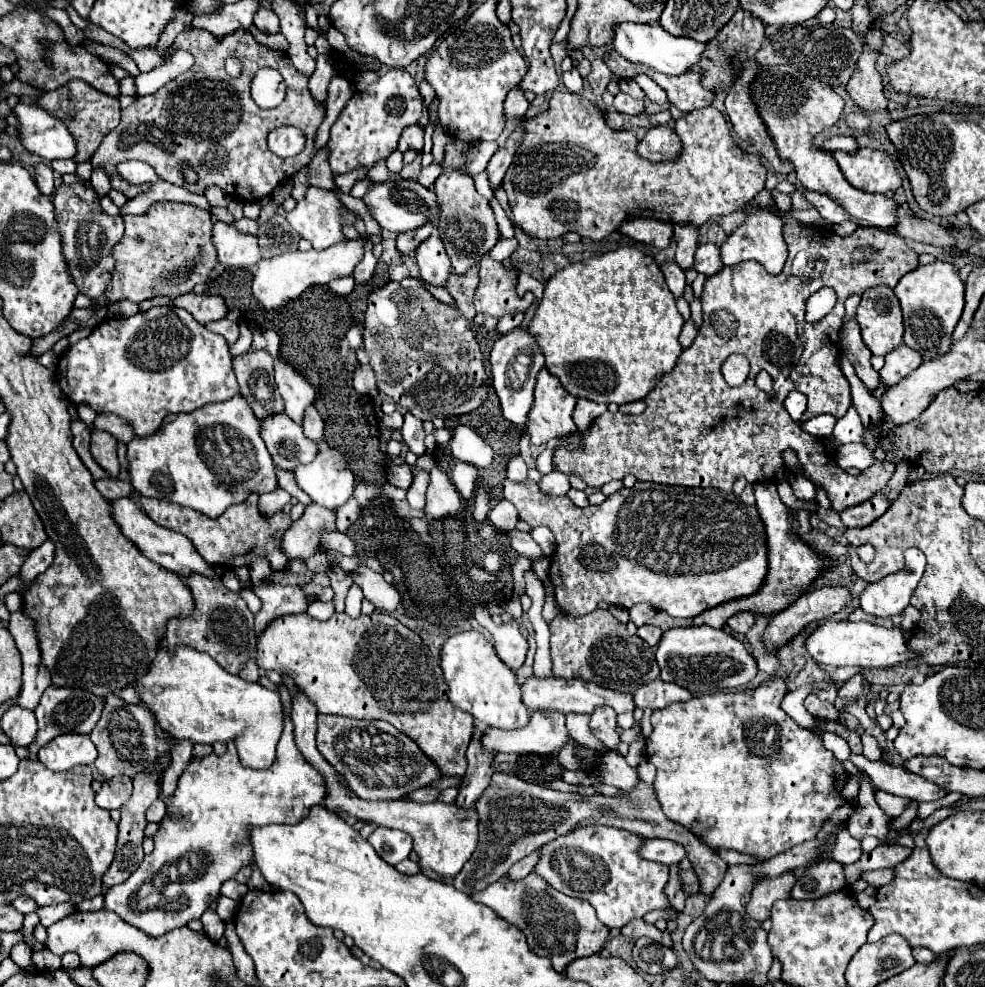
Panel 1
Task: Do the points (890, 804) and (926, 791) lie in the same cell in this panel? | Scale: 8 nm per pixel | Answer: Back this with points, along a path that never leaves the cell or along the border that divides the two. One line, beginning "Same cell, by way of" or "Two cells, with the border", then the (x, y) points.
Two cells, with the border (875, 789), (885, 791), (886, 793), (891, 793), (892, 795), (907, 797), (909, 800), (911, 800)

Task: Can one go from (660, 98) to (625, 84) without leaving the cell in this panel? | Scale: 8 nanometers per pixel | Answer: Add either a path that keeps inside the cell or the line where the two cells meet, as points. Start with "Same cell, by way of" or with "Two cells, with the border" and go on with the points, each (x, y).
Two cells, with the border (634, 79), (634, 81), (636, 81), (636, 83), (642, 88), (642, 91), (644, 91), (645, 98)

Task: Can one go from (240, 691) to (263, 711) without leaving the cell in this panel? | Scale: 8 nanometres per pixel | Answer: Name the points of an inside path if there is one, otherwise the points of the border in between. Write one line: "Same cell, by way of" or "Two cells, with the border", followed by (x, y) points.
Same cell, by way of (248, 705)

